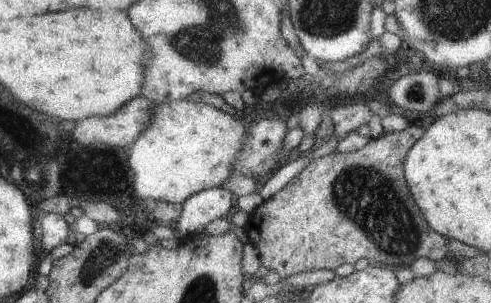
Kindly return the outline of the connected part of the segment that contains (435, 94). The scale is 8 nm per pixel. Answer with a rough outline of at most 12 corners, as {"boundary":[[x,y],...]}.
{"boundary":[[419,71],[395,80],[395,111],[427,112],[441,98],[439,78]]}

